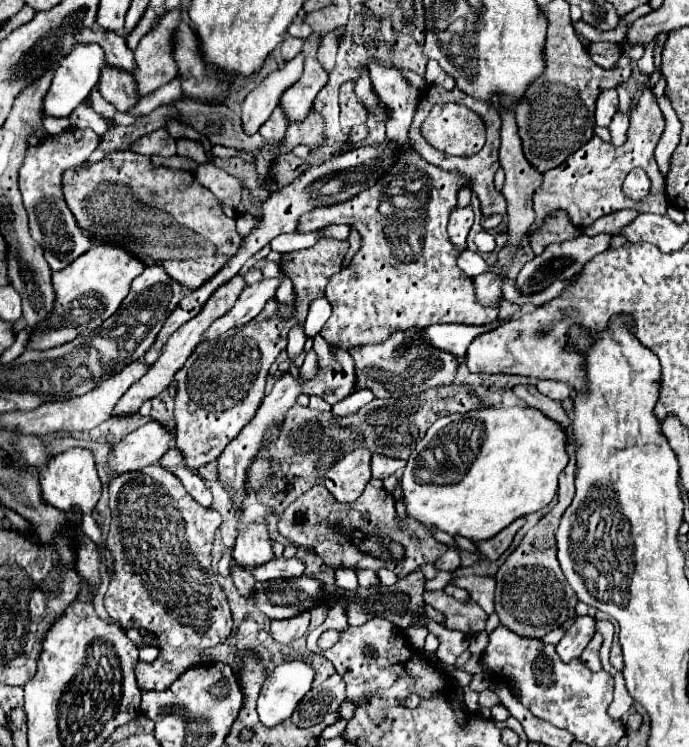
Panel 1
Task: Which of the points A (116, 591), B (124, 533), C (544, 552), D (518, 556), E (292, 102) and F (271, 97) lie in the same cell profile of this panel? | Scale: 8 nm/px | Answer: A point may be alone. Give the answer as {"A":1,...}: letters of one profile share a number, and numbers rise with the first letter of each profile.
{"A":1,"B":1,"C":2,"D":2,"E":3,"F":4}

